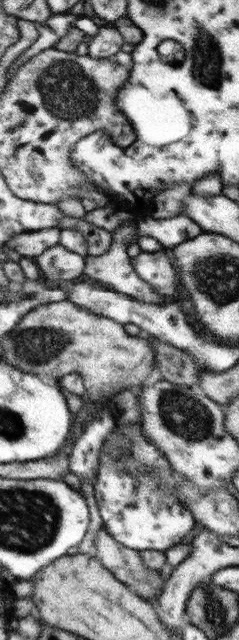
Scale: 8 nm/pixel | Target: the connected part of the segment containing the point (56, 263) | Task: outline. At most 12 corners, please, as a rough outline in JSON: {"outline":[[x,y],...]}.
{"outline":[[61,244],[35,260],[57,284],[78,279],[85,255]]}

